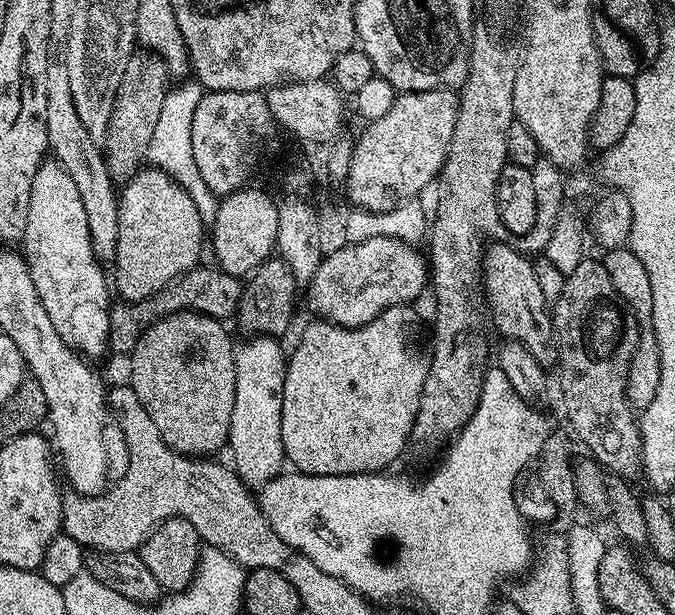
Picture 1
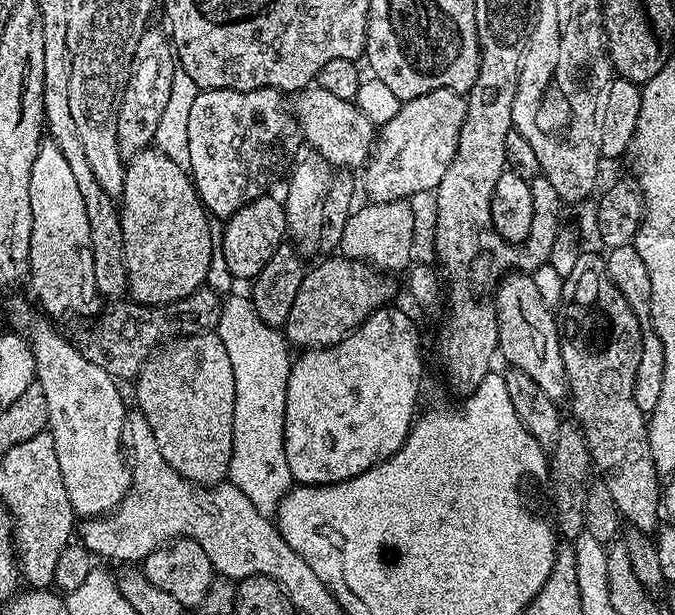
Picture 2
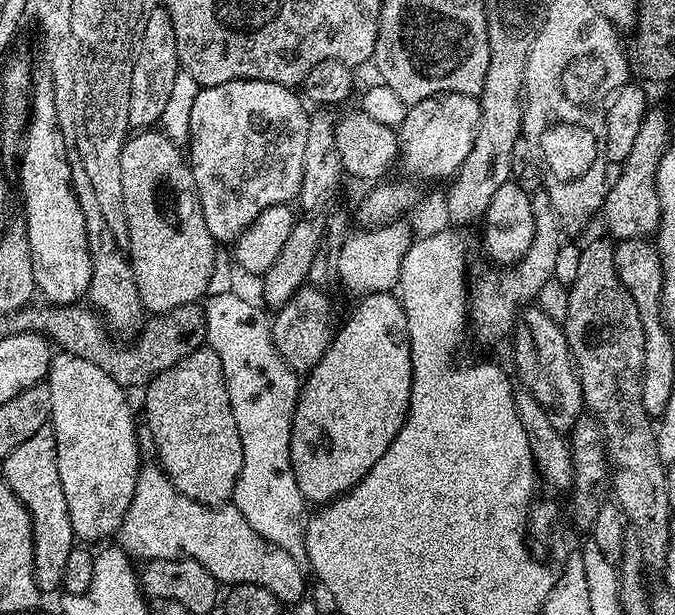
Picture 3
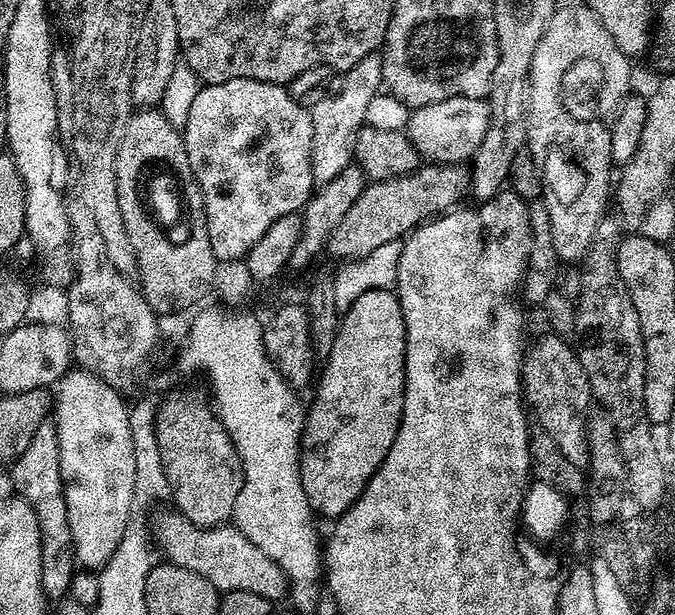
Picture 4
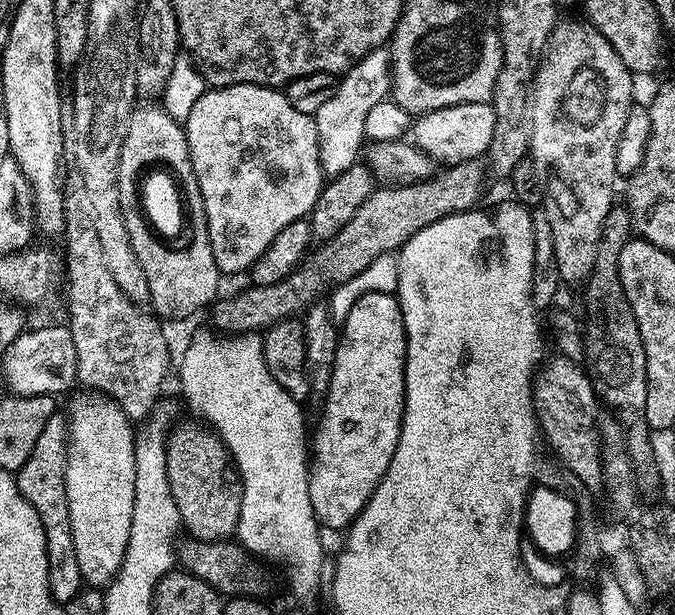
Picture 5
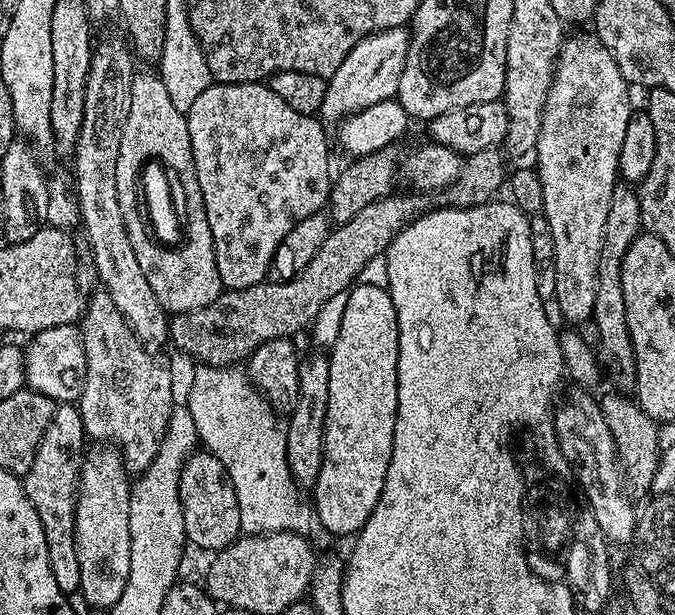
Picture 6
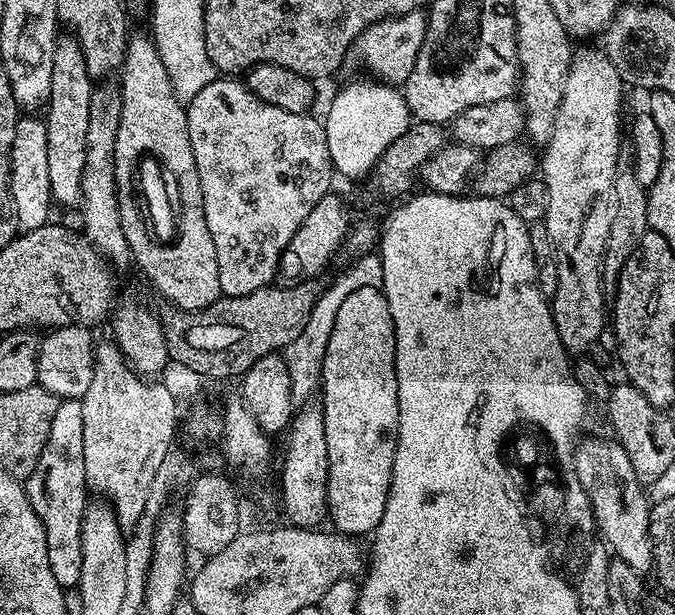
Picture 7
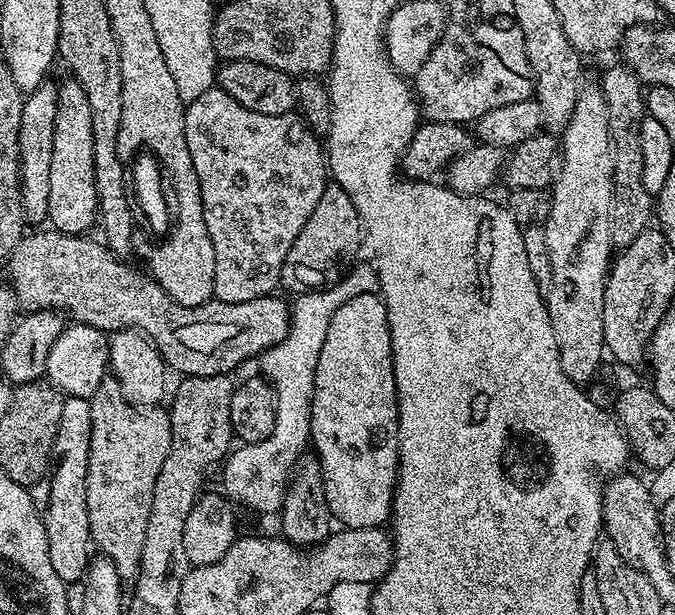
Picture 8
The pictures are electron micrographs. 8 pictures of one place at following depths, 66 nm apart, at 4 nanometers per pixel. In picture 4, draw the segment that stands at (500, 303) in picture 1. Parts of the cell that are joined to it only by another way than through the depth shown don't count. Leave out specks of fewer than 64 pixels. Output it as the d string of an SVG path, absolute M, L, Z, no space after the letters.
M547 335L527 345L524 365L520 368L524 399L535 423L554 438L558 450L562 450L574 466L584 468L588 462L588 418L594 408L590 382L579 356L565 337Z

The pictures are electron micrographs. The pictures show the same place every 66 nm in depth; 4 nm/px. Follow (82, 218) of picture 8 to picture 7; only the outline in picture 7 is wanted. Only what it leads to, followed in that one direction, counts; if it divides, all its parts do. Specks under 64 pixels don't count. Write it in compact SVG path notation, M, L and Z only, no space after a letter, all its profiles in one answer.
M64 34L59 37L54 46L54 70L50 70L50 98L46 105L46 113L43 117L44 125L46 126L46 155L48 159L49 173L50 173L50 190L52 191L53 201L57 205L65 204L66 207L72 208L81 203L80 195L82 194L82 166L86 166L86 133L90 123L90 98L92 97L92 90L94 87L94 78L86 70L86 60L82 58L82 46L78 46L76 37L71 34Z

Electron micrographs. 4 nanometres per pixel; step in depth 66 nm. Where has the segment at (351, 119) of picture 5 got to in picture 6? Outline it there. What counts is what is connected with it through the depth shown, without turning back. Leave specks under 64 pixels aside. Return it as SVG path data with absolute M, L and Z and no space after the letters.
M407 27L382 30L362 38L362 42L358 42L358 46L354 46L354 50L350 50L350 54L346 54L346 62L342 62L342 66L338 66L338 70L334 70L334 74L327 77L328 89L326 98L322 98L322 106L318 113L319 119L325 125L331 126L332 123L335 125L337 122L347 120L355 112L366 110L383 100L393 99L398 90L398 82L402 82L402 70L406 70L409 39L410 32Z

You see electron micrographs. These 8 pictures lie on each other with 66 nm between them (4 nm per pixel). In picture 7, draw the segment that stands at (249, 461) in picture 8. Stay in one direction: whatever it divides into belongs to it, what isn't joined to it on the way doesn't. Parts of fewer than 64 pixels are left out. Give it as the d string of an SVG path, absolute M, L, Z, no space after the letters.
M360 254L355 259L356 261L329 288L325 287L321 291L306 326L302 326L302 334L298 334L298 338L294 338L294 342L290 342L290 346L283 349L282 355L290 374L293 401L306 401L315 393L312 392L315 388L317 391L321 383L320 371L324 365L326 342L330 342L330 330L334 330L334 318L338 318L338 309L342 307L342 302L346 302L346 297L354 294L354 290L363 288L383 289L384 279L379 255Z

